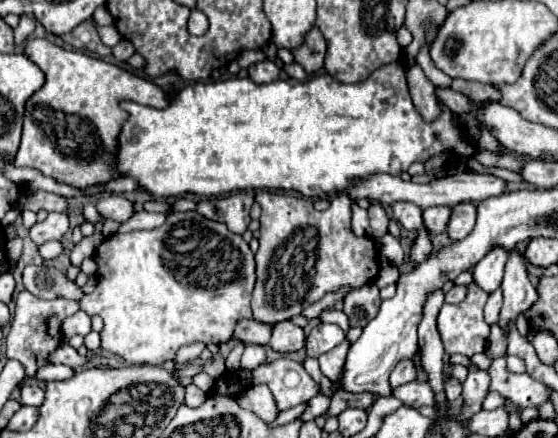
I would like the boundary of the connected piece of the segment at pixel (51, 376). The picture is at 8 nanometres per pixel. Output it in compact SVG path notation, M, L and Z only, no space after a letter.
M47 364L37 370L37 380L69 380L75 376L75 370L71 366L63 364Z

